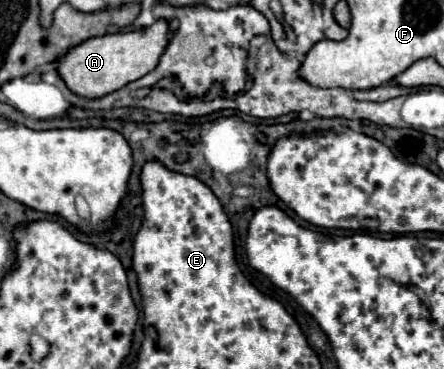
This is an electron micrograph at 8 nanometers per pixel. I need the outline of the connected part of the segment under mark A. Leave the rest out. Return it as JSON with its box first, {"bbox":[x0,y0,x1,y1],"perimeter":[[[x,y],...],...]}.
{"bbox":[57,19,169,99],"perimeter":[[[161,19],[155,21],[151,27],[139,31],[93,37],[83,41],[81,45],[71,47],[65,55],[61,55],[57,59],[57,71],[69,87],[69,91],[73,91],[75,95],[85,99],[101,99],[153,71],[167,47],[167,35],[169,25]]]}

